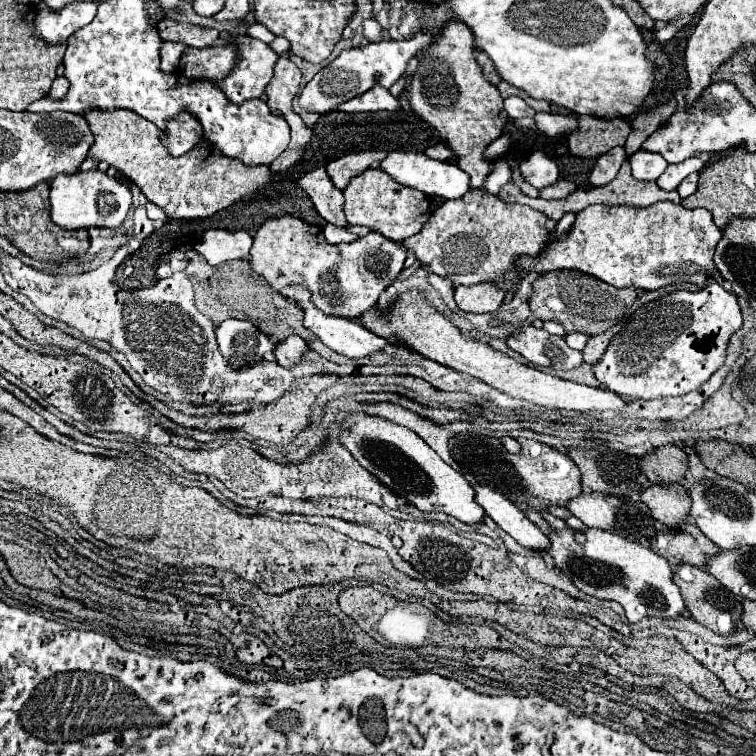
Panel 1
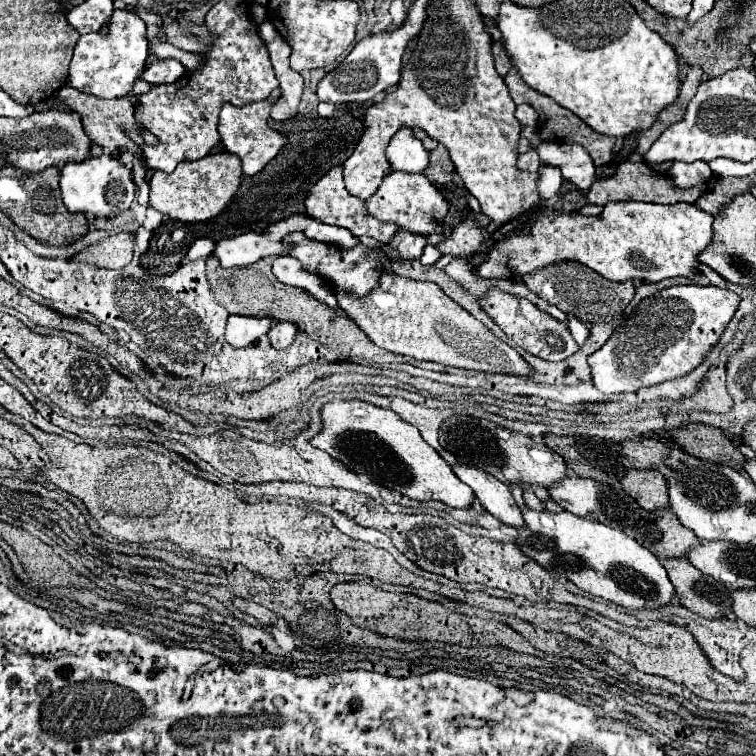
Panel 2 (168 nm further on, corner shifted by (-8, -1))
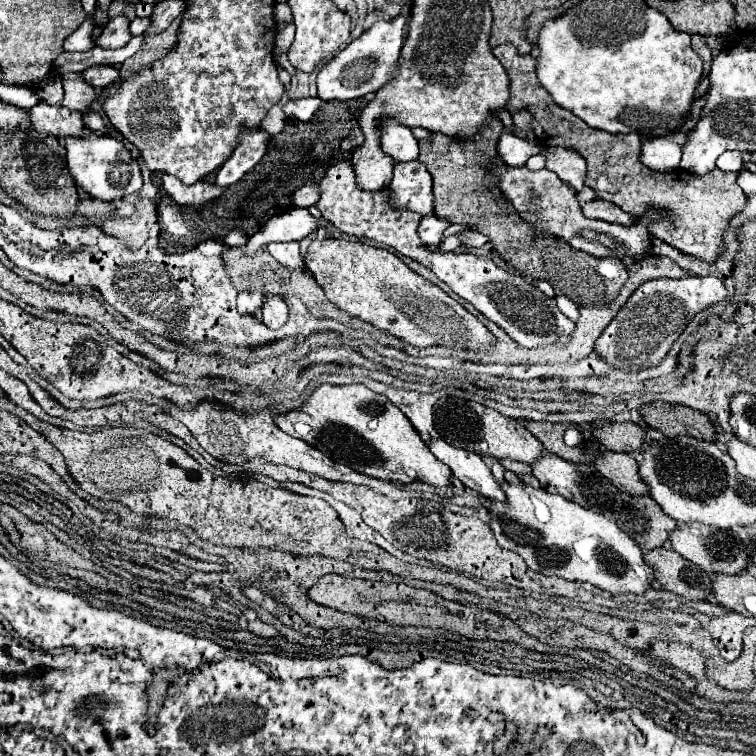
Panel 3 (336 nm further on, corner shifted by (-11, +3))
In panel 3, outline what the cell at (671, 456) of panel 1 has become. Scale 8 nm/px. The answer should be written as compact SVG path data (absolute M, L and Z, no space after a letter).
M596 422L594 436L602 446L606 446L612 452L636 452L642 448L646 440L646 432L634 422L624 424Z

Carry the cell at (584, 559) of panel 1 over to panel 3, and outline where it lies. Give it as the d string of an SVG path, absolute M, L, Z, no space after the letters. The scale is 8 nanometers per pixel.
M506 484L502 488L508 502L492 502L488 522L498 544L520 554L532 570L546 576L590 582L610 594L644 594L654 586L656 576L652 566L644 562L642 548L614 520L542 488L534 490L528 484Z

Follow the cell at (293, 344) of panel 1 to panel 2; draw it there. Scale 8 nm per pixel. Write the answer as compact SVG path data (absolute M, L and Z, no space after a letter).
M273 322L267 336L273 348L287 348L293 342L295 334L297 334L297 326L291 326L287 322Z

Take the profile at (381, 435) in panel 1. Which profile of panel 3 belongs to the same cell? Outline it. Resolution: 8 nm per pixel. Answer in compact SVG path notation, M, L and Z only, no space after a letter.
M322 384L300 410L276 416L274 420L290 436L302 438L334 462L366 476L406 486L412 482L424 482L436 488L452 486L450 468L430 452L428 444L414 430L406 414L386 400L386 396L380 396L362 384Z

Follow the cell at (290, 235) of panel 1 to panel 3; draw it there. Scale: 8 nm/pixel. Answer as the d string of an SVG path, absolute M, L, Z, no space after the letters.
M424 216L422 220L420 220L420 226L418 226L418 236L420 236L420 240L422 240L422 244L426 246L426 248L430 248L430 250L434 250L440 242L442 242L442 232L444 232L444 228L446 226L450 226L448 222L444 222L444 220L440 220L438 216Z

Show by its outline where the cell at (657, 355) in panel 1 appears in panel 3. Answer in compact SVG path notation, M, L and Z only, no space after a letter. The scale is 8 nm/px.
M688 276L680 280L658 278L644 282L608 324L606 332L596 340L596 354L616 370L638 372L658 366L670 352L672 344L684 332L688 322L702 310L726 300L728 290L716 276Z

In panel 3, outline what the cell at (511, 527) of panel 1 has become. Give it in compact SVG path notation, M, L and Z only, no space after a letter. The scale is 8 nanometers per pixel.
M430 440L428 448L436 458L440 458L446 466L450 466L452 474L470 490L478 492L484 498L492 498L498 502L506 502L506 494L490 472L490 466L482 460L480 454L466 452L450 446L444 440Z

